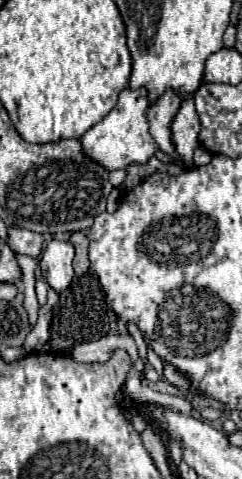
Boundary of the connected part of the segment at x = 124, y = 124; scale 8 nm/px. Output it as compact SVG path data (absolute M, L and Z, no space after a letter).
M123 88L119 92L119 100L115 108L93 128L89 128L81 136L83 150L87 150L89 158L95 158L101 166L107 166L107 170L127 168L131 164L147 164L151 156L155 156L157 146L155 140L149 134L147 126L147 108L149 108L149 96L145 88Z

